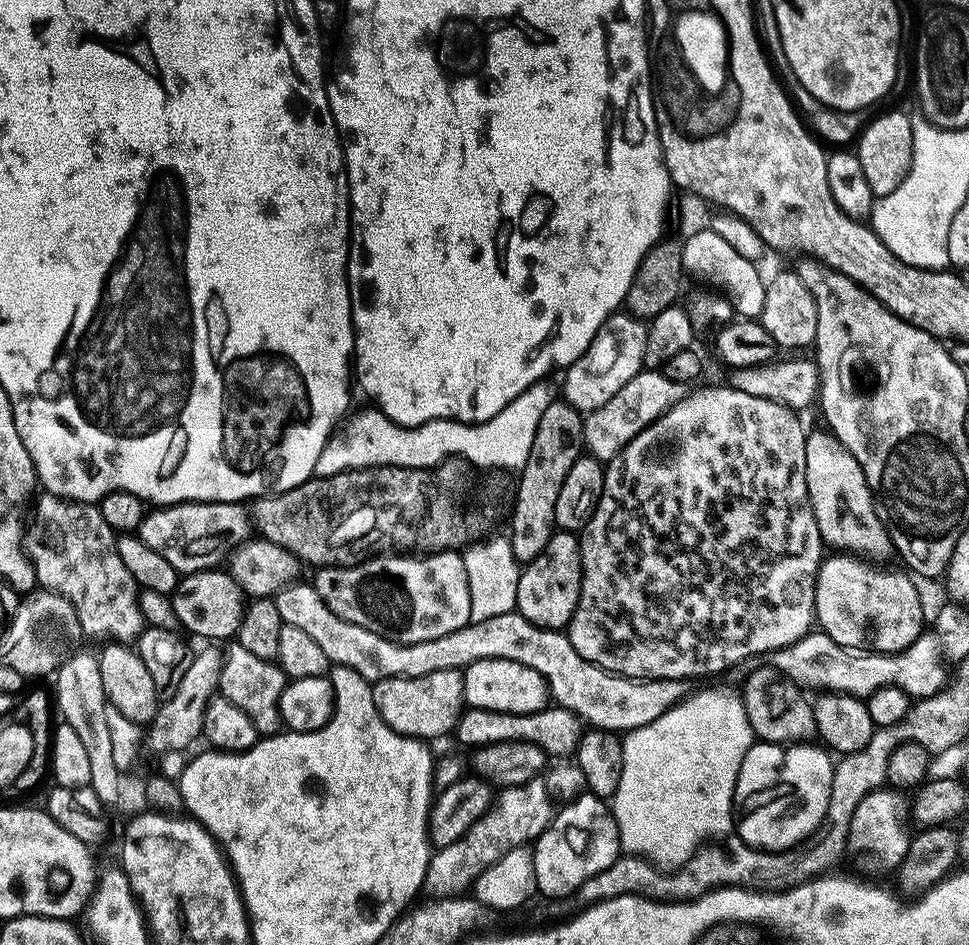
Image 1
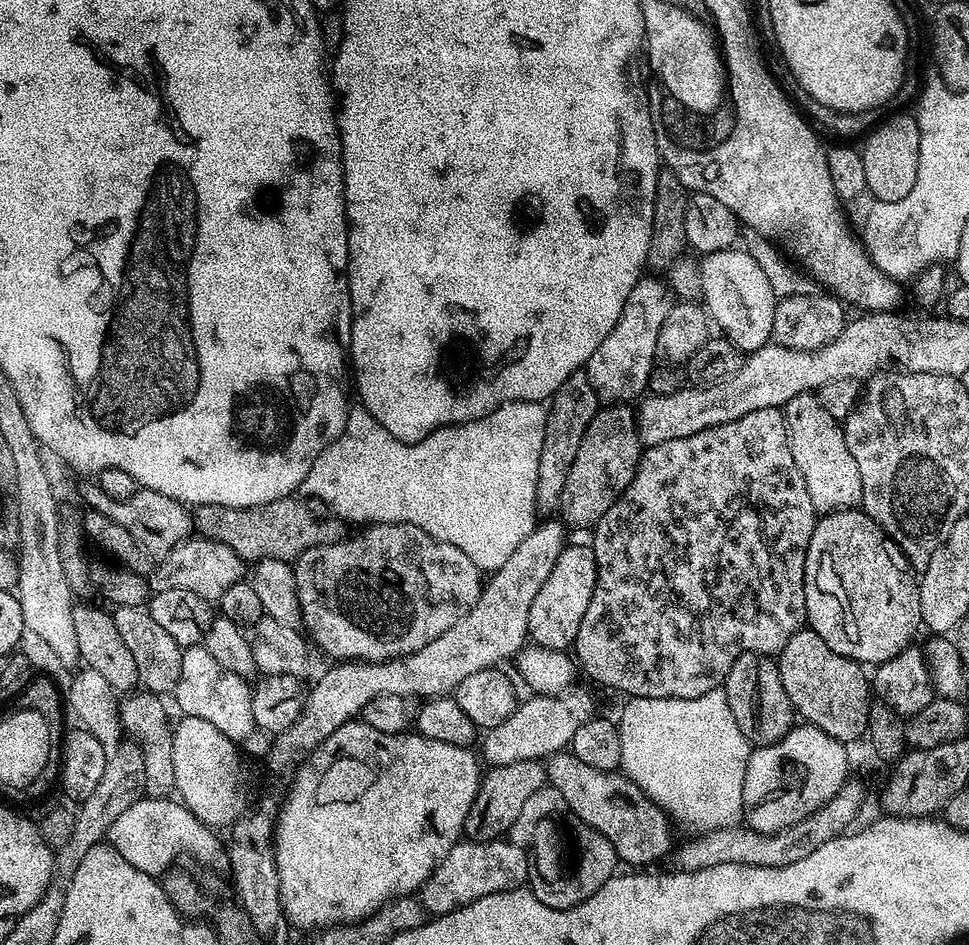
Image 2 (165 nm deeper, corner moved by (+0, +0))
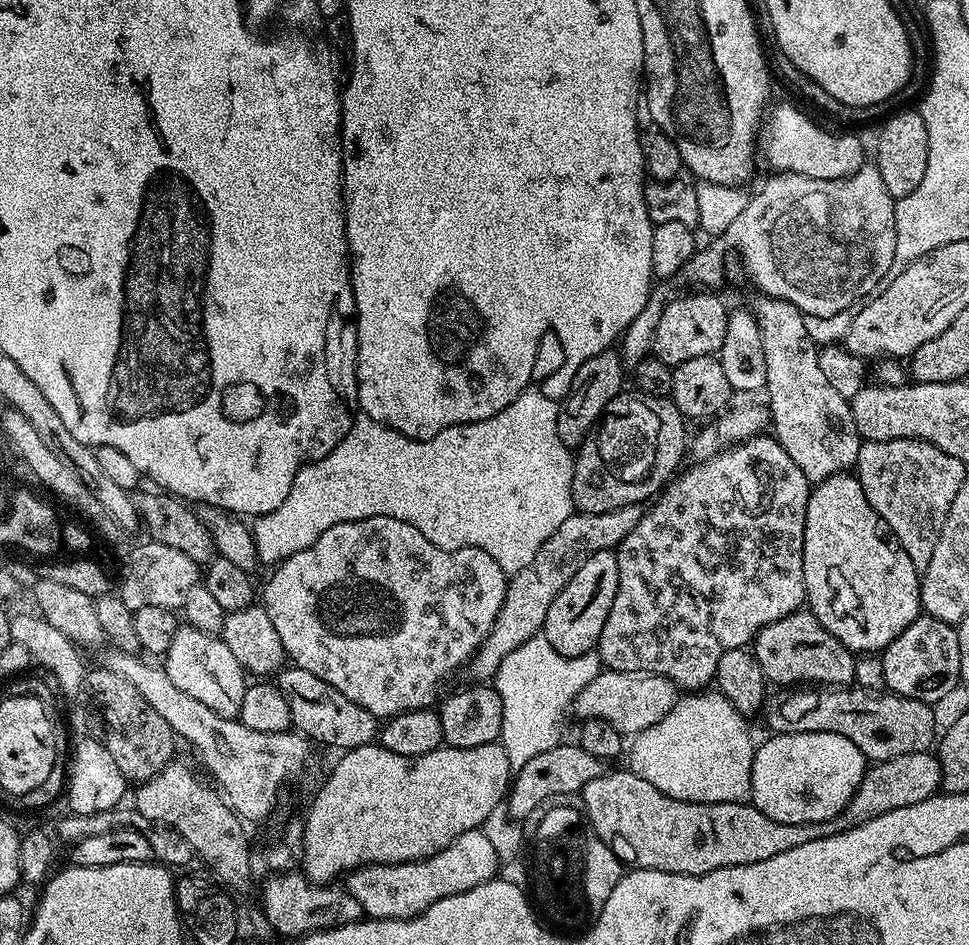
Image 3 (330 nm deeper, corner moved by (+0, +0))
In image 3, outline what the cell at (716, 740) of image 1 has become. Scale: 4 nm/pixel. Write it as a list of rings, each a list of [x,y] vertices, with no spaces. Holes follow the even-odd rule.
[[[704,690],[699,694],[688,694],[677,699],[676,705],[668,711],[654,726],[635,733],[627,749],[627,767],[638,778],[646,778],[662,794],[686,802],[699,804],[717,804],[718,802],[745,803],[752,794],[752,758],[754,743],[748,733],[745,717],[719,691]]]

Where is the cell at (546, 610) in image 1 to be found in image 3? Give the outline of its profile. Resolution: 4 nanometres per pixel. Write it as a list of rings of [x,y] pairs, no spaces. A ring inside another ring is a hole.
[[[598,550],[578,566],[574,578],[566,582],[562,594],[550,602],[550,610],[546,610],[546,622],[544,623],[542,634],[558,650],[558,654],[563,656],[581,656],[593,651],[599,645],[602,626],[606,626],[606,618],[610,614],[610,606],[614,606],[614,594],[618,594],[618,562],[616,553],[613,550]]]

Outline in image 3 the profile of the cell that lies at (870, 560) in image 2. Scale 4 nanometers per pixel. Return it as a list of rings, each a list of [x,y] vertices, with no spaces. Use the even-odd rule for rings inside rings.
[[[839,472],[809,491],[804,531],[807,607],[854,654],[880,654],[922,614],[921,573],[886,531],[855,474]]]

